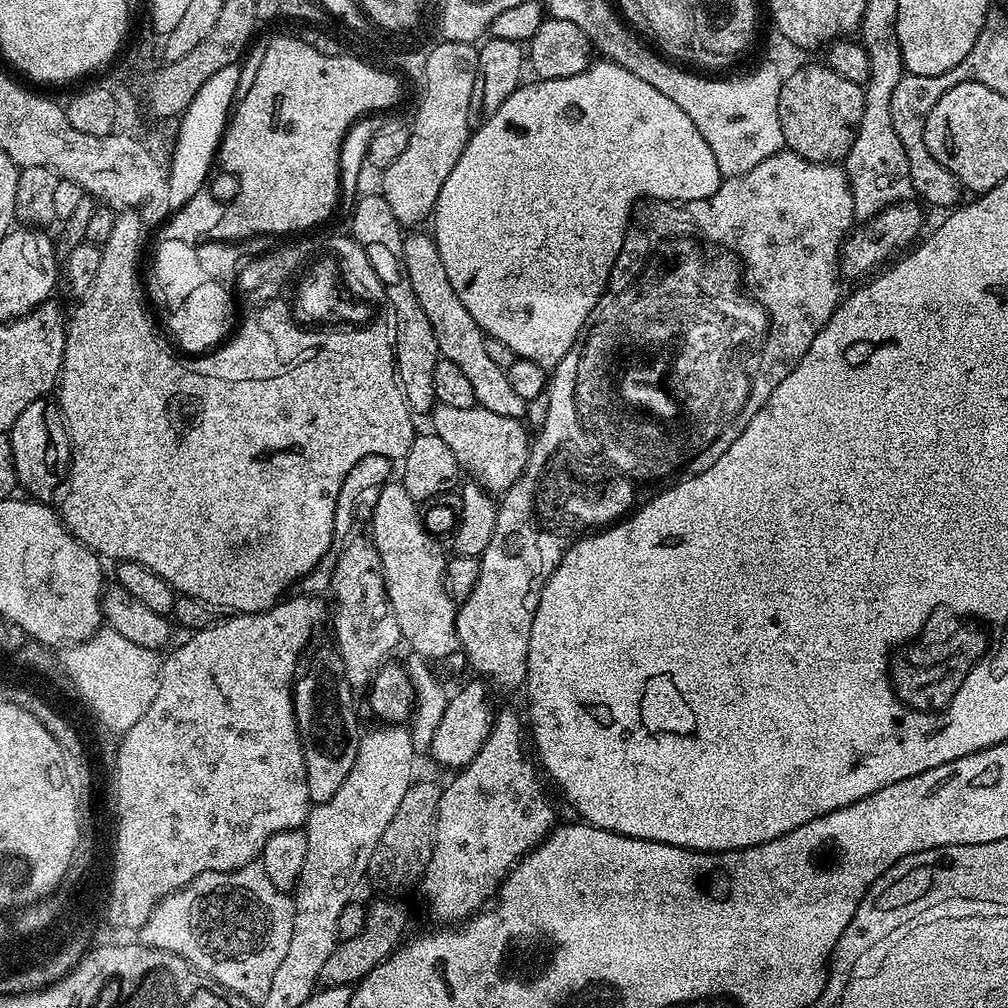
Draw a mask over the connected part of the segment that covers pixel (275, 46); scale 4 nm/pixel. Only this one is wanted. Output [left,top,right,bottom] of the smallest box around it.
[162,35,400,246]

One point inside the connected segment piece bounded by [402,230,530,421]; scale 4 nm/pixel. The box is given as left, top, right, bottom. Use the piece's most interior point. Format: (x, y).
(460, 340)

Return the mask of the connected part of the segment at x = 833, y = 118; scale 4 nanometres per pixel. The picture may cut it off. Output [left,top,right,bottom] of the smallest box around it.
[778,63,864,164]

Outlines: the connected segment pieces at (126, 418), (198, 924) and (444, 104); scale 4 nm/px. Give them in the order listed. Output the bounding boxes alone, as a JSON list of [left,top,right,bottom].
[[58,210,418,614],[138,862,294,1002],[382,41,478,226]]

